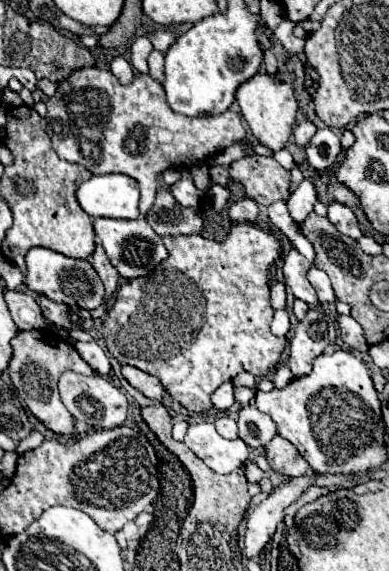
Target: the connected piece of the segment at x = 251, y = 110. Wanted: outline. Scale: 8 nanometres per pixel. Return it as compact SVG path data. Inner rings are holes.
M259 71L257 75L253 75L251 79L247 79L245 83L241 83L237 87L237 103L241 107L241 115L247 121L247 125L251 127L253 137L269 147L271 151L277 151L279 147L285 147L291 131L293 131L293 123L297 117L297 99L295 99L295 87L291 81L277 81L271 73L267 71Z

